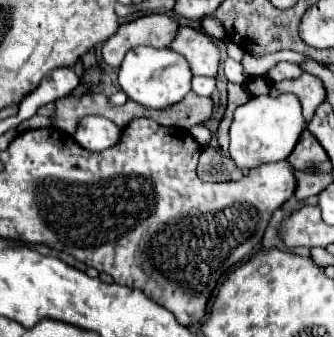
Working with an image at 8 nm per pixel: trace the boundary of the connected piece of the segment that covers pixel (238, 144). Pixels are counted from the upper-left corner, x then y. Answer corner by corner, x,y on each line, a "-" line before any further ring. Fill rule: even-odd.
279,94
279,96
255,96
247,104
235,110
235,118
229,130
231,146
229,154
235,164
243,170
257,168
265,162
285,160
295,148
301,132
305,130
305,118
301,114
301,104
295,94

